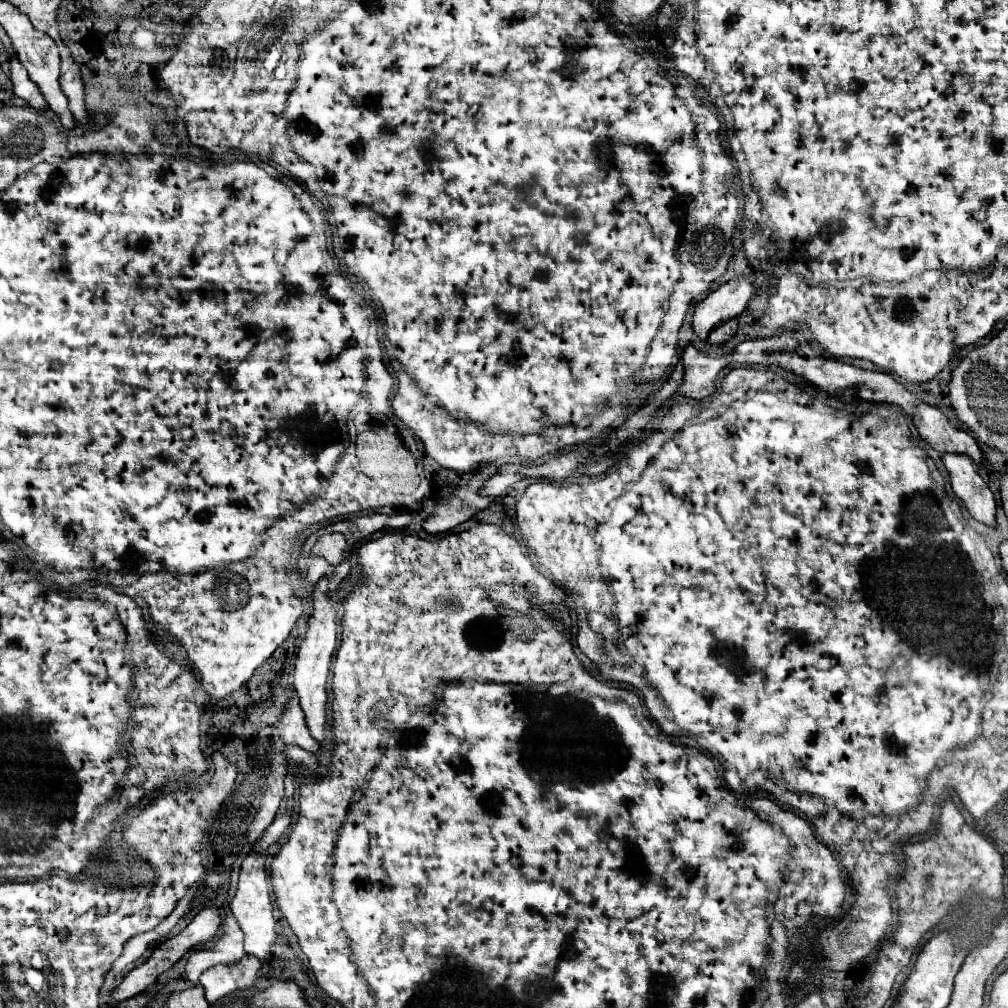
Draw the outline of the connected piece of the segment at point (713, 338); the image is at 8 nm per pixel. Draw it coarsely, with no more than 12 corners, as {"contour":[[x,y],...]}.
{"contour":[[737,319],[723,321],[709,333],[709,343],[725,343],[737,331]]}

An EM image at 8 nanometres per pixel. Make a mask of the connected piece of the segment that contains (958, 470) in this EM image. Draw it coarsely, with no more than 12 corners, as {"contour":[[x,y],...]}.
{"contour":[[943,453],[953,493],[993,527],[995,497],[973,459]]}

